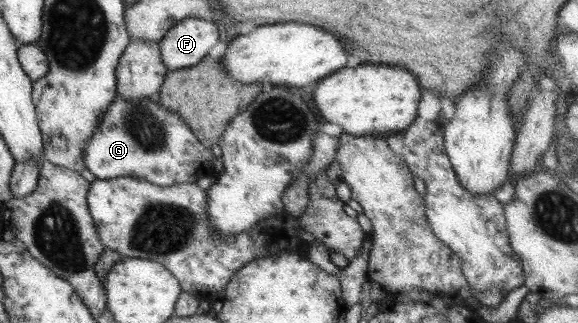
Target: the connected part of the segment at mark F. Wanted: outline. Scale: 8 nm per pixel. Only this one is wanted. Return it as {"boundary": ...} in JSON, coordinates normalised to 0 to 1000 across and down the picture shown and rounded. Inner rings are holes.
{"boundary":[[[336,53],[317,59],[273,127],[280,192],[294,217],[343,201],[377,133],[379,108],[372,68]]]}

